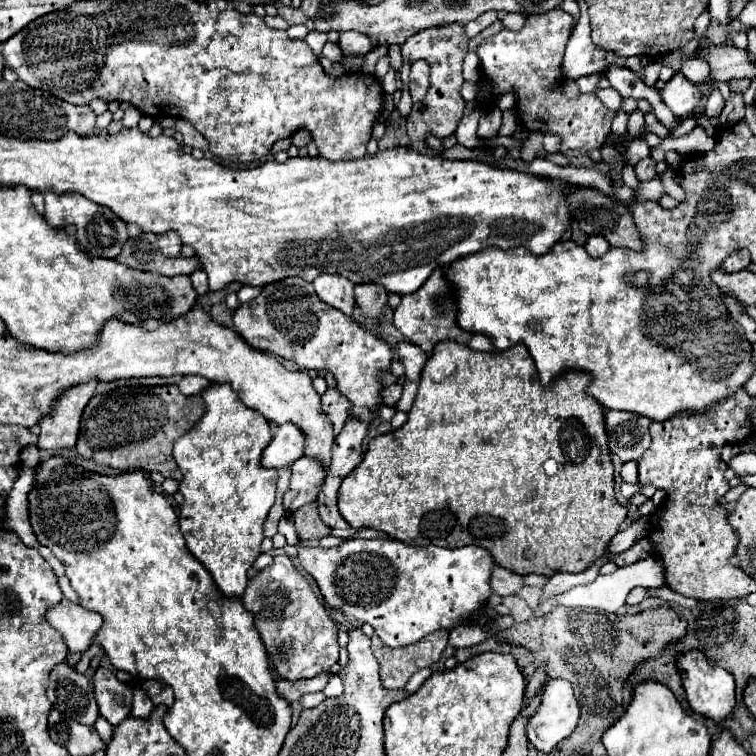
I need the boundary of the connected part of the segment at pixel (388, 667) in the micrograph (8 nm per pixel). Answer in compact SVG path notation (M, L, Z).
M438 630L426 638L406 646L390 648L376 634L372 636L372 650L380 664L380 678L384 688L404 688L412 674L438 662L448 644L448 630Z

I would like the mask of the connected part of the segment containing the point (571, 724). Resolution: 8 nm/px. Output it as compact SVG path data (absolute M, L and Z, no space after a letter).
M548 680L540 688L540 704L538 704L536 712L532 712L528 716L526 736L538 750L550 752L552 748L556 748L562 740L566 740L574 732L578 718L580 718L580 706L574 698L574 690L572 690L570 682L568 680Z

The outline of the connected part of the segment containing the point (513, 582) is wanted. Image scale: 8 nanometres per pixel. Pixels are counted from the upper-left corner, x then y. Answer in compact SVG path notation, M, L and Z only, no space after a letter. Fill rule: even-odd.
M496 566L494 572L492 572L492 578L490 578L490 584L492 584L494 594L510 596L510 594L516 594L524 586L524 576L516 574L508 568Z

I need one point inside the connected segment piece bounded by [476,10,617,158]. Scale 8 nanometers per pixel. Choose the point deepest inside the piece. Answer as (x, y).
(529, 63)

